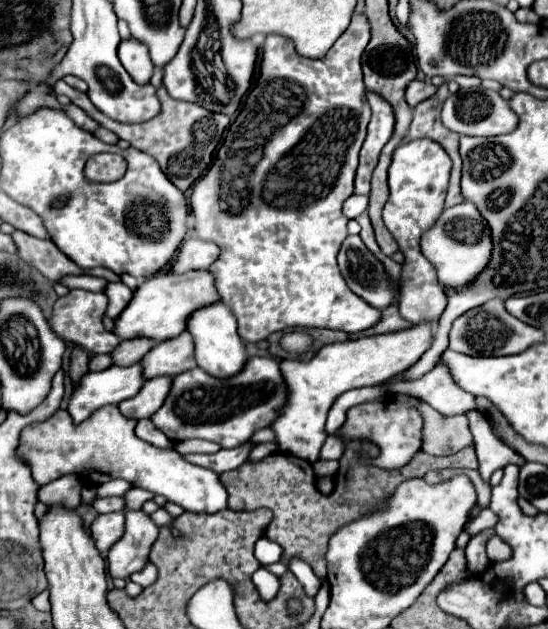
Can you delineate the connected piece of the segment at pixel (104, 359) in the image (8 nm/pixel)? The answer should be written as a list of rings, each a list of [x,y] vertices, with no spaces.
[[[95,355],[91,361],[89,361],[89,371],[103,371],[107,367],[113,365],[113,359],[111,355]]]

